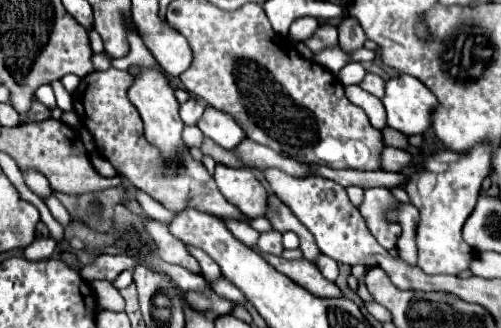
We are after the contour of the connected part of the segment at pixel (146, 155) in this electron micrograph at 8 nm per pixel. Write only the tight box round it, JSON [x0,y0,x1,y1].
[73,68,251,222]

